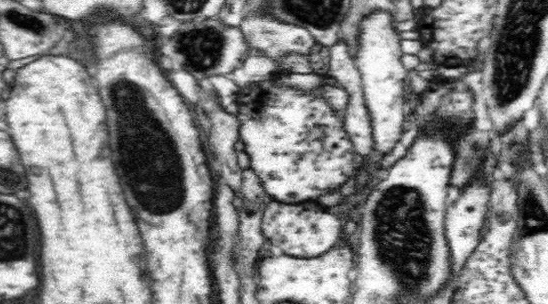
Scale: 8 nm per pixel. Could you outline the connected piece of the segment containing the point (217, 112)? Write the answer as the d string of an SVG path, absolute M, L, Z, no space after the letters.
M199 84L197 96L199 96L199 106L211 118L209 144L213 152L213 165L219 171L221 181L237 193L244 176L237 163L239 160L235 150L235 144L240 140L240 120L235 114L223 110L218 94L214 90L208 90Z

